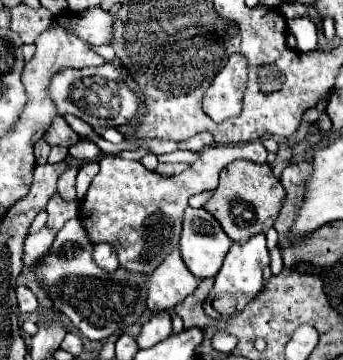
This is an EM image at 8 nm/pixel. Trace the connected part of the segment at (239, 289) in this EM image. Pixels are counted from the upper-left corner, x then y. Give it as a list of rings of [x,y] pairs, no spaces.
[[[259,233],[259,235],[253,235],[249,241],[245,243],[233,243],[225,261],[223,261],[223,267],[221,271],[217,273],[215,277],[215,287],[211,291],[211,295],[207,297],[207,303],[205,303],[205,313],[211,315],[213,319],[219,319],[219,311],[213,309],[213,299],[217,295],[223,295],[223,293],[229,293],[237,299],[237,311],[243,309],[243,305],[255,295],[259,293],[259,289],[263,287],[263,269],[269,265],[269,251],[267,251],[267,241],[265,241],[265,235]]]

